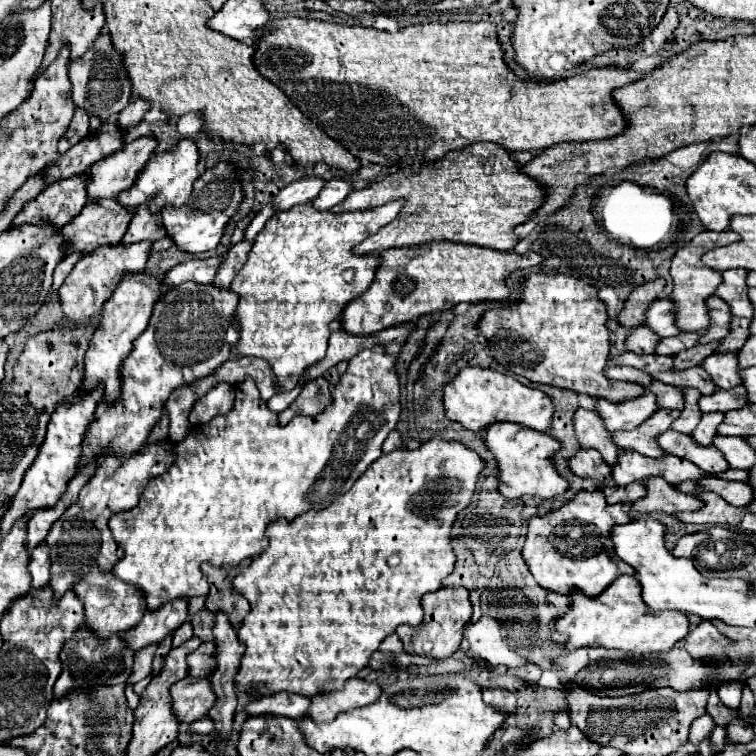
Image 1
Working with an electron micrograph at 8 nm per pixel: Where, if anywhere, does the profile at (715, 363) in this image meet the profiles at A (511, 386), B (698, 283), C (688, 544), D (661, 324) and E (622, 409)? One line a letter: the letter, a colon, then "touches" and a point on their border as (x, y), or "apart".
A: apart
B: apart
C: apart
D: apart
E: apart

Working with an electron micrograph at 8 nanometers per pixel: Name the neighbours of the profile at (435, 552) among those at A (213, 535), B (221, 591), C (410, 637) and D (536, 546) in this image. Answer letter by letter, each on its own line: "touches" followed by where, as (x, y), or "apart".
A: touches (313, 509)
B: touches (242, 597)
C: touches (422, 611)
D: apart

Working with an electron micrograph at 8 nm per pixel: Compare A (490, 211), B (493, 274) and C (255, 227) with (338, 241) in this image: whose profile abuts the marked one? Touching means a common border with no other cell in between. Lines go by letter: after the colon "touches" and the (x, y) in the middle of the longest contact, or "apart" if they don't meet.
A: touches (373, 233)
B: touches (362, 292)
C: touches (263, 227)

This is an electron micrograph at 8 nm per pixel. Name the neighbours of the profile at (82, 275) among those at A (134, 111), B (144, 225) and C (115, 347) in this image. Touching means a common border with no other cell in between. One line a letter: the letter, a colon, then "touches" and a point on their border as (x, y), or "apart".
A: apart
B: touches (135, 243)
C: touches (116, 288)

